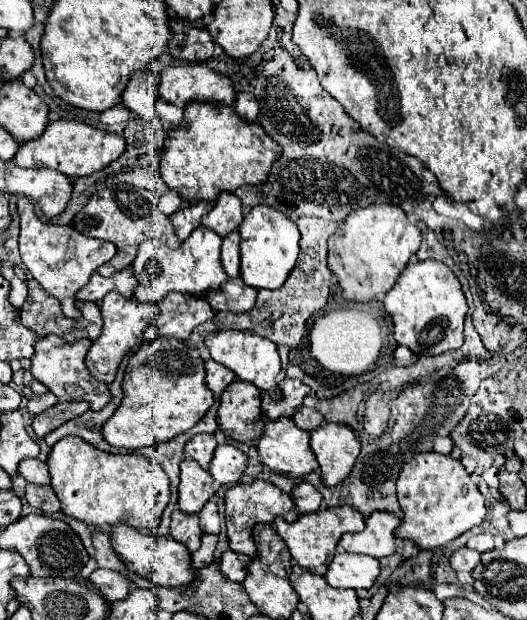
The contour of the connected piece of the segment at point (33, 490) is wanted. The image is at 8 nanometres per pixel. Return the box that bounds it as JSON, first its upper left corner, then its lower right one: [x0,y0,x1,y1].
[26,484,60,514]

